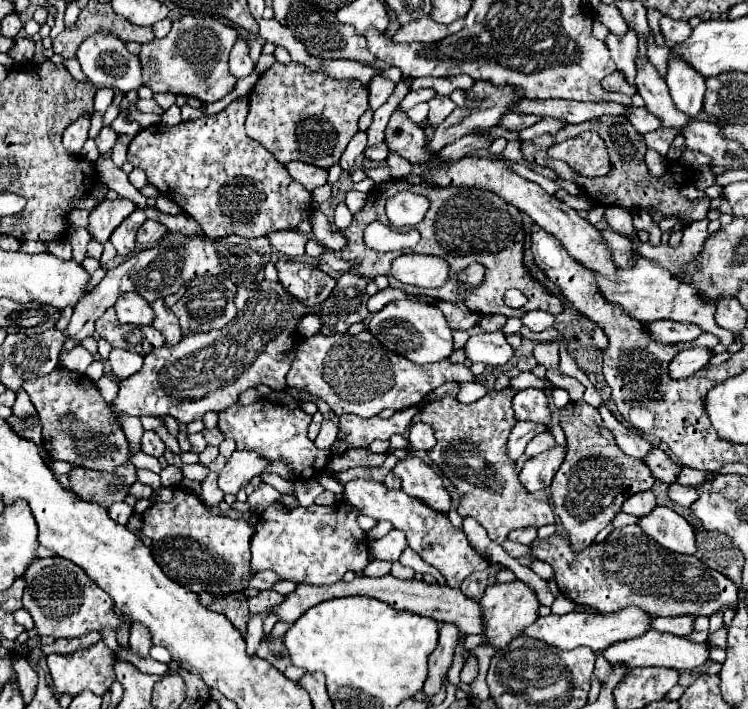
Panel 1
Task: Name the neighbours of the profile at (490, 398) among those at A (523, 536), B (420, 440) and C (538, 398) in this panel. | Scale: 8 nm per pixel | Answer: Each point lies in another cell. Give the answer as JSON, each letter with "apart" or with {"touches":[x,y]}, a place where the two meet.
{"A":{"touches":[522,528]},"B":{"touches":[432,431]},"C":{"touches":[512,408]}}

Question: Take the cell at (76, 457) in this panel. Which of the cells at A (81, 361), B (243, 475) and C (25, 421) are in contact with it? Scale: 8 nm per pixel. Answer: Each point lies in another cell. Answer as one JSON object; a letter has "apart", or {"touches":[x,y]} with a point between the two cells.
{"A":{"touches":[71,370]},"B":"apart","C":{"touches":[37,414]}}

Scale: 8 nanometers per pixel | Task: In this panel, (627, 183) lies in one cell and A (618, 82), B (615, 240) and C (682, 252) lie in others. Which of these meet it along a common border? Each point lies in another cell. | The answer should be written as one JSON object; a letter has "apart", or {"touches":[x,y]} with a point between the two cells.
{"A":"apart","B":"apart","C":{"touches":[694,220]}}

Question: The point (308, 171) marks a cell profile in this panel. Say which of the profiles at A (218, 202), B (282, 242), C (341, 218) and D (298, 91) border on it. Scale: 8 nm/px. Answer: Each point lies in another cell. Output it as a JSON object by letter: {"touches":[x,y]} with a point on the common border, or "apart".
{"A":{"touches":[296,180]},"B":"apart","C":"apart","D":{"touches":[308,163]}}

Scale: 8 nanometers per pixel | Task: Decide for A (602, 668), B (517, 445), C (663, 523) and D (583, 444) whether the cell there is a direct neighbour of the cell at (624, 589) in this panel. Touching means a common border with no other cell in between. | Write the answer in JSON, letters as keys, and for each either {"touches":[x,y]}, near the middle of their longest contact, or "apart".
{"A":"apart","B":"apart","C":{"touches":[662,544]},"D":{"touches":[571,543]}}

